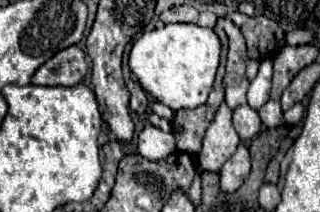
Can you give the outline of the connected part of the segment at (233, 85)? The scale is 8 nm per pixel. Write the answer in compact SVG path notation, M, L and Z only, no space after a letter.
M226 16L218 18L218 24L224 28L228 42L230 42L226 74L224 74L226 104L230 108L236 108L236 106L246 102L246 90L248 90L248 84L250 84L246 80L246 60L248 60L246 42L244 42L240 28L236 28L236 24L232 24L232 20L228 20Z

